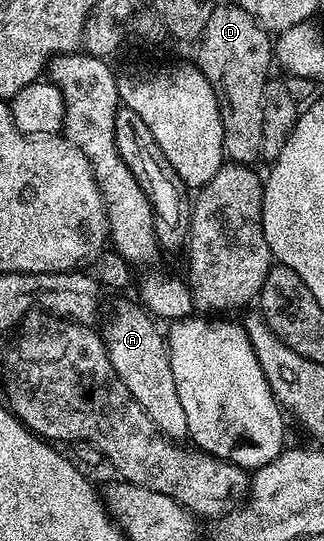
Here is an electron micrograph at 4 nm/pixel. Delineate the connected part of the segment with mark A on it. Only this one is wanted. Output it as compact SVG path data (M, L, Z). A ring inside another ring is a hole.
M140 305L123 308L107 324L101 337L105 341L108 357L117 377L128 388L128 392L139 402L152 422L174 442L184 441L189 433L187 406L170 368L168 343L157 330L156 321Z

